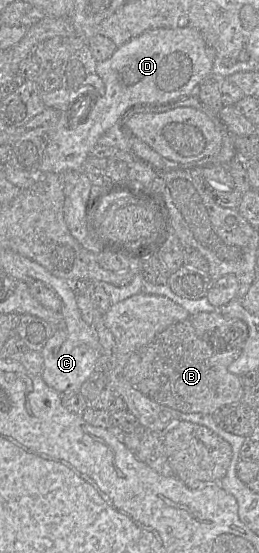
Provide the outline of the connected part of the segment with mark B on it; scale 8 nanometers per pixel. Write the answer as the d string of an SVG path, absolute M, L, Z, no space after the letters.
M188 319L169 326L133 353L122 375L135 389L158 404L182 413L213 415L223 406L243 403L241 377L228 370L241 350L241 347L226 351L213 348L196 334Z

